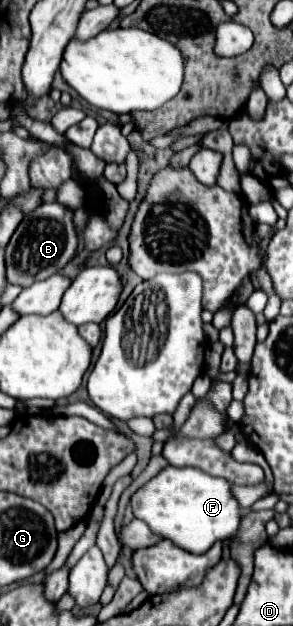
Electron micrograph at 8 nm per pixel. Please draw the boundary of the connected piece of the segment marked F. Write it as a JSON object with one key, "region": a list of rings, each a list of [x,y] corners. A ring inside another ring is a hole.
{"region":[[[168,466],[160,470],[132,494],[130,506],[134,518],[146,522],[154,534],[168,538],[194,554],[204,554],[216,540],[228,540],[234,536],[242,518],[240,506],[230,490],[230,482],[196,468]]]}

